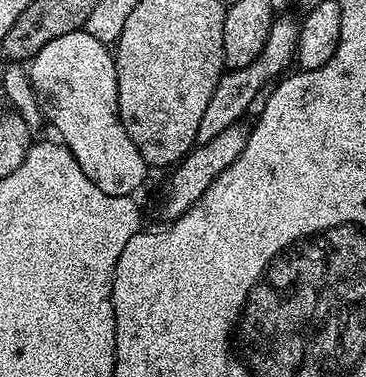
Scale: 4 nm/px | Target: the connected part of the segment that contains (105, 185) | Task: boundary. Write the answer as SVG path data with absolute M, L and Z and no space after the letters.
M84 29L68 32L68 36L59 36L44 44L44 48L29 59L28 71L45 121L50 126L54 125L55 132L59 134L55 135L62 145L70 149L72 156L76 156L76 164L80 164L84 176L88 176L88 180L92 180L100 192L108 192L108 196L137 195L137 190L146 182L148 167L118 115L118 77L111 47L96 40Z

